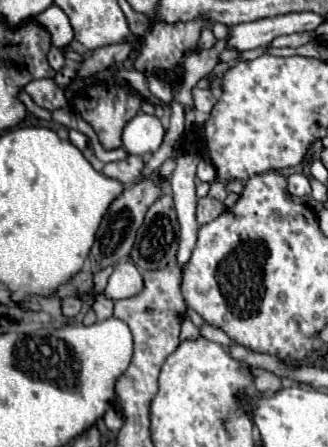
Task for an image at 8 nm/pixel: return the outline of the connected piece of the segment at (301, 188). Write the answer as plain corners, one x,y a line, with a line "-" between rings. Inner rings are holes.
292,174
292,176
288,176
288,190
290,190
292,196
304,198
304,196
308,196
312,192
310,180
304,174

